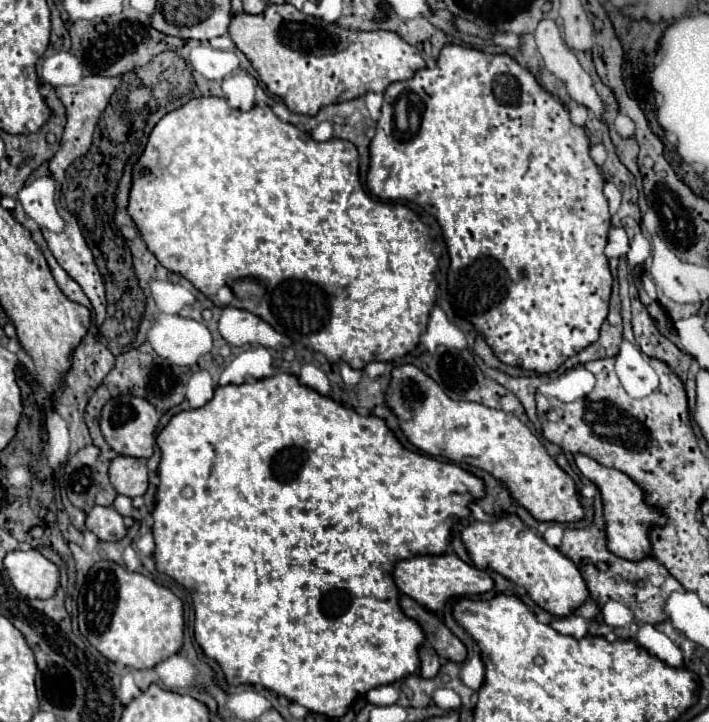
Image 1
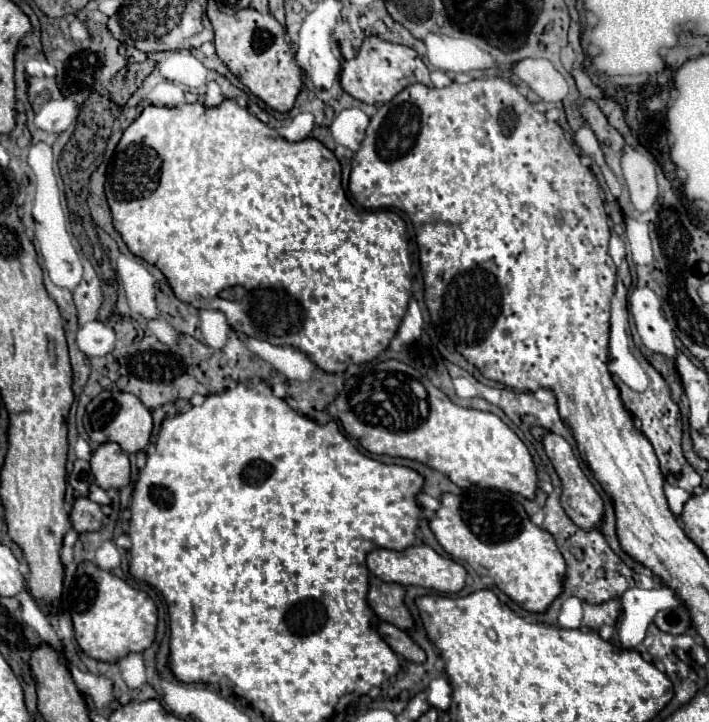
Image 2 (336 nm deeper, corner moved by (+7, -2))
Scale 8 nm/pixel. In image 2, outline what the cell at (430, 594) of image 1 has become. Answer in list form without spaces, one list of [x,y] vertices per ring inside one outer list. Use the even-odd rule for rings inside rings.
[[[417,543],[405,551],[389,551],[389,549],[377,549],[367,555],[367,567],[373,575],[387,583],[401,583],[403,587],[407,585],[417,585],[425,589],[433,589],[439,593],[459,593],[465,587],[465,577],[467,571],[463,565],[455,563],[451,557],[443,557],[435,553],[429,545]]]

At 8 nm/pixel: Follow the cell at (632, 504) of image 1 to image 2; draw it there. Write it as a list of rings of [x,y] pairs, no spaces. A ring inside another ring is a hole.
[[[547,433],[543,439],[543,447],[547,457],[551,459],[557,475],[561,477],[563,483],[563,495],[561,495],[561,505],[565,509],[565,513],[571,517],[573,523],[577,523],[577,527],[581,527],[583,531],[591,531],[591,529],[599,529],[603,523],[603,513],[605,513],[605,503],[601,499],[601,495],[595,491],[595,487],[591,485],[591,481],[587,479],[587,475],[581,471],[571,445],[555,433]]]

